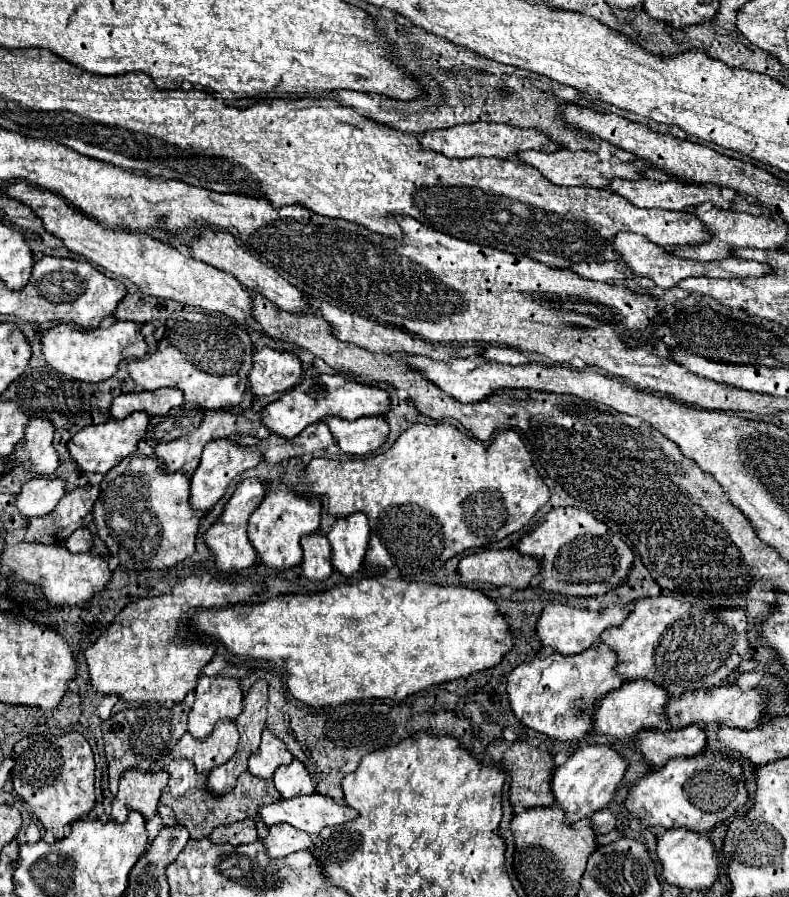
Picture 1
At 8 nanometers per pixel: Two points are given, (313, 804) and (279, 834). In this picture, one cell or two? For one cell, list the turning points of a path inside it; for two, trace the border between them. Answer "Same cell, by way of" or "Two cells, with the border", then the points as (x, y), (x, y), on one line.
Two cells, with the border (269, 828), (273, 827), (274, 825), (287, 823), (292, 825), (292, 827), (295, 827), (296, 829), (299, 829), (300, 831), (310, 834), (314, 837)

